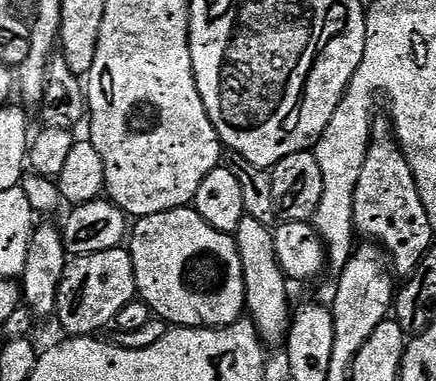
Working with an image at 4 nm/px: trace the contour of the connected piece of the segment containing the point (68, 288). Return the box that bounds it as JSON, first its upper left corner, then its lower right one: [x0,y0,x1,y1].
[54,248,136,337]

